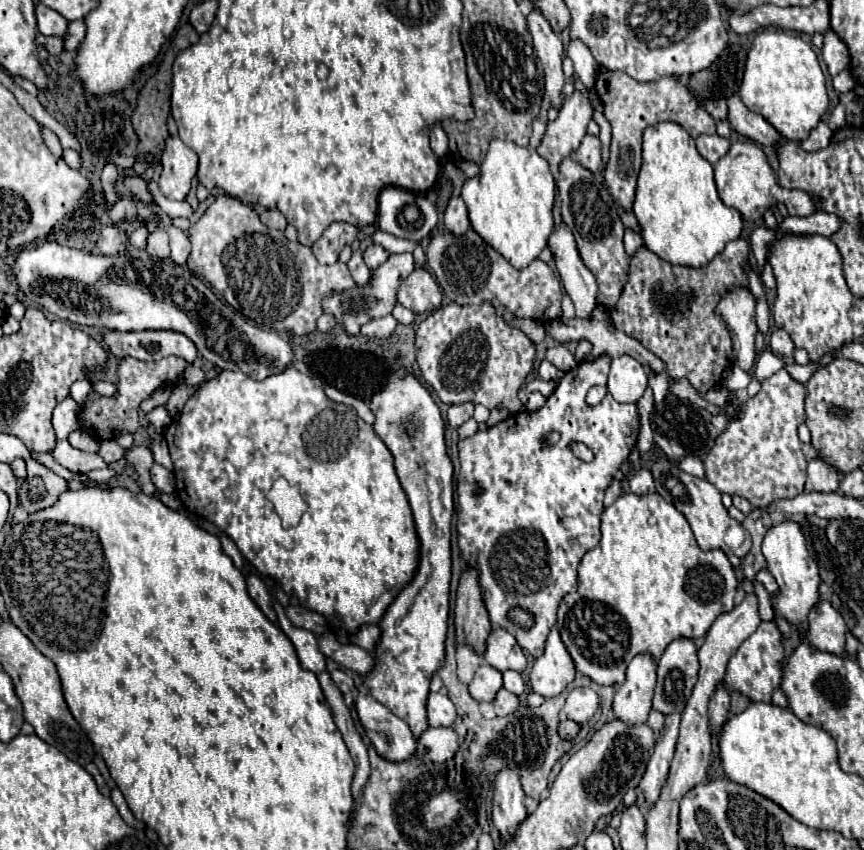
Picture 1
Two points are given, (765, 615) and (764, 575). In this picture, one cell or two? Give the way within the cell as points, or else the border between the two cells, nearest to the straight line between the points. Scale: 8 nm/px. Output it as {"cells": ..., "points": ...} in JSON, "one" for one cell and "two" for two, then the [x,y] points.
{"cells":"two","points":[[756,579],[767,589],[767,592],[769,592],[769,594],[771,595]]}

